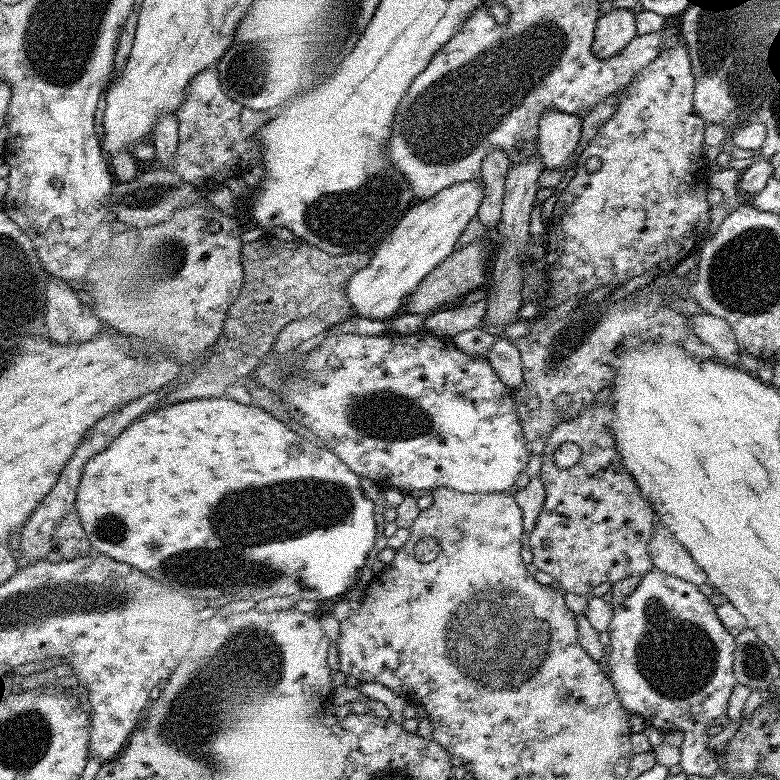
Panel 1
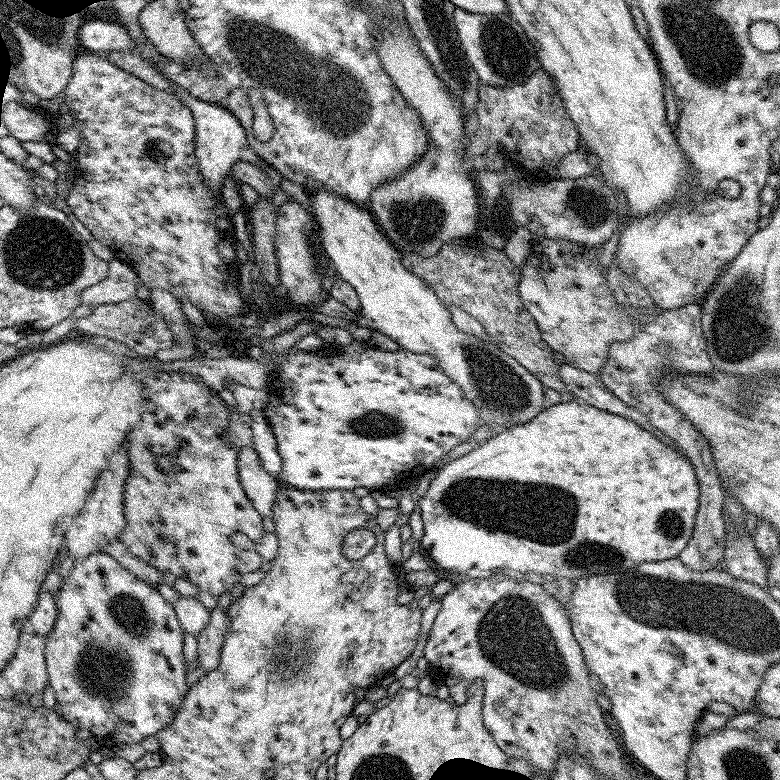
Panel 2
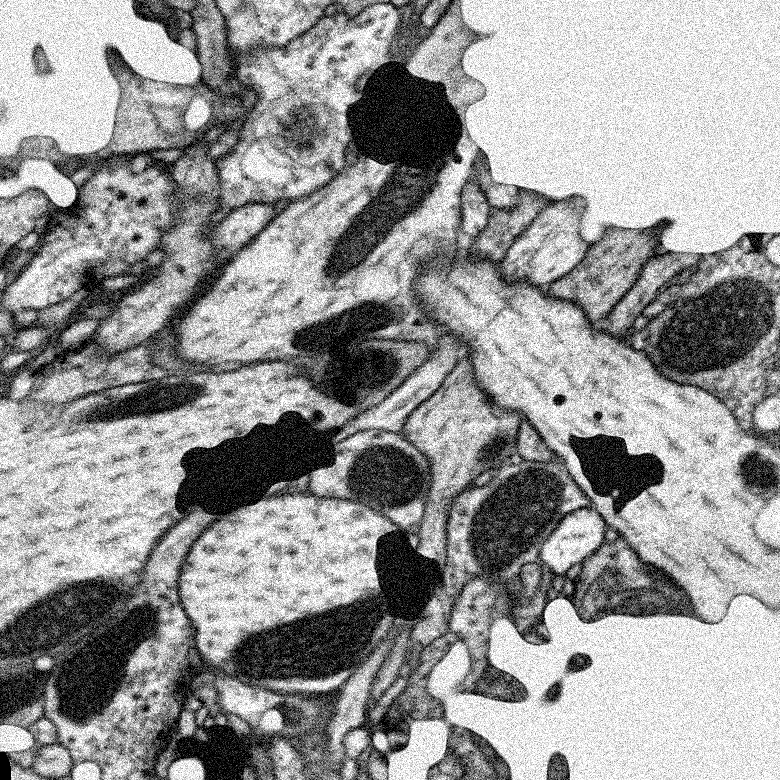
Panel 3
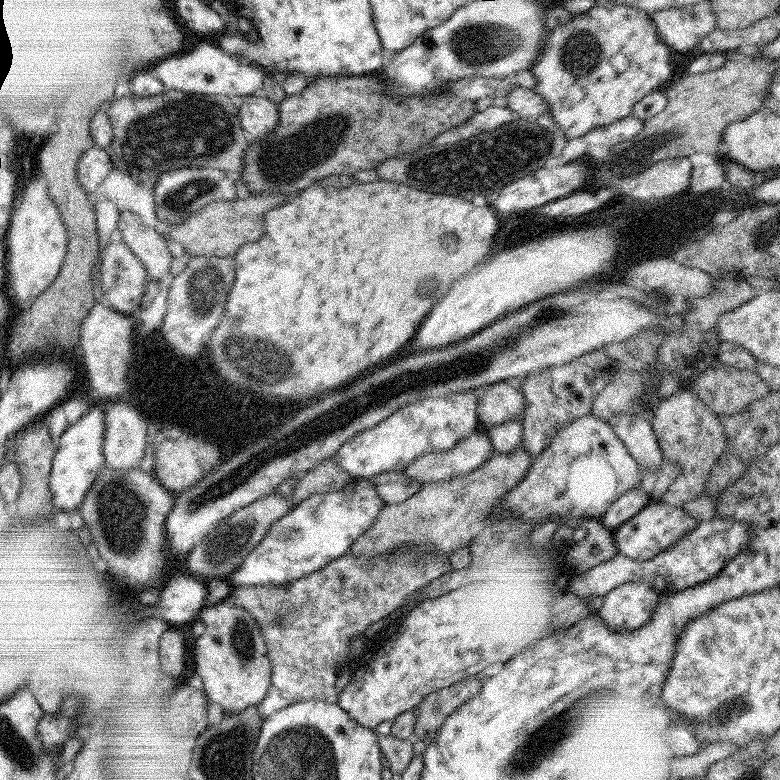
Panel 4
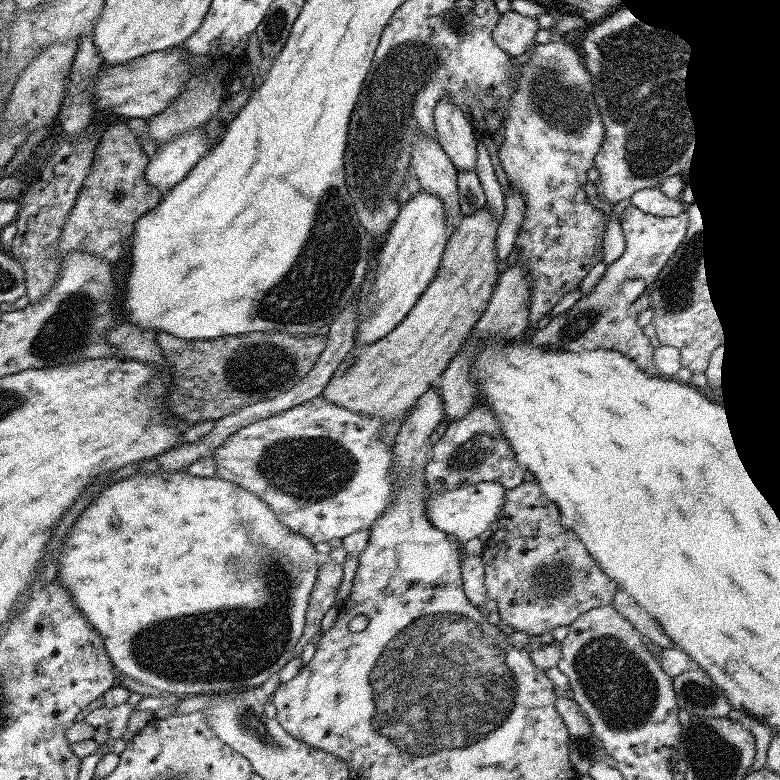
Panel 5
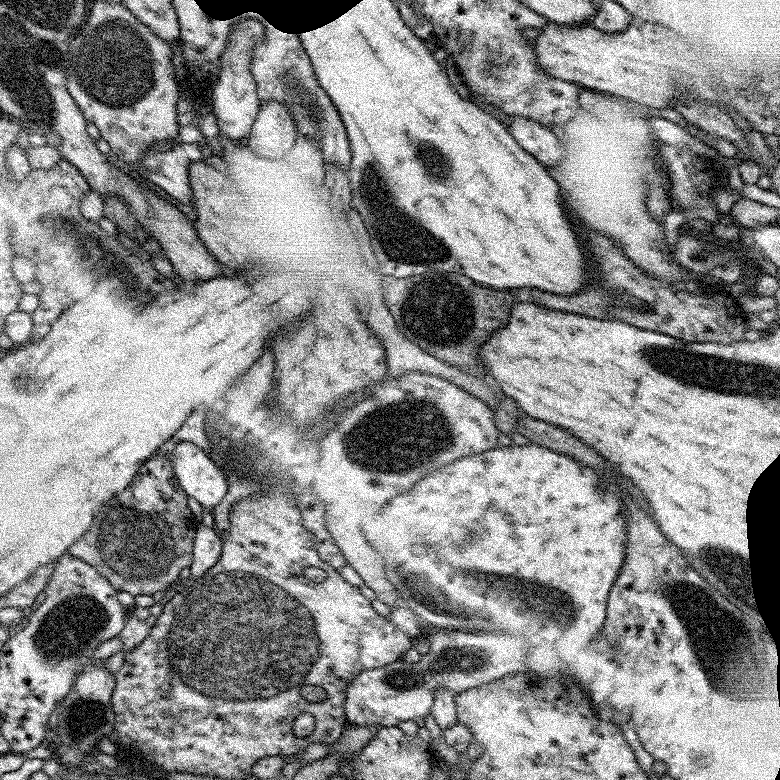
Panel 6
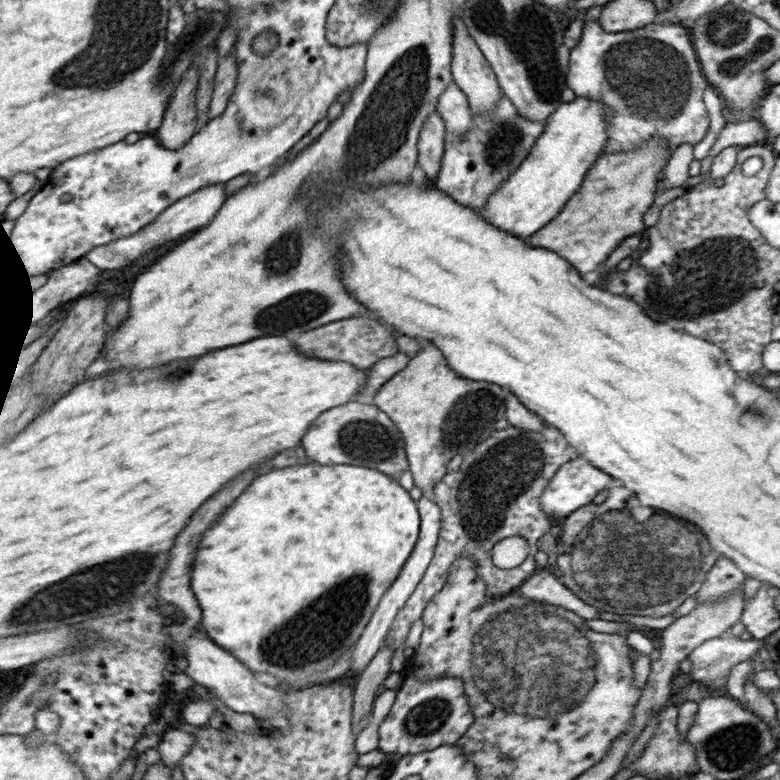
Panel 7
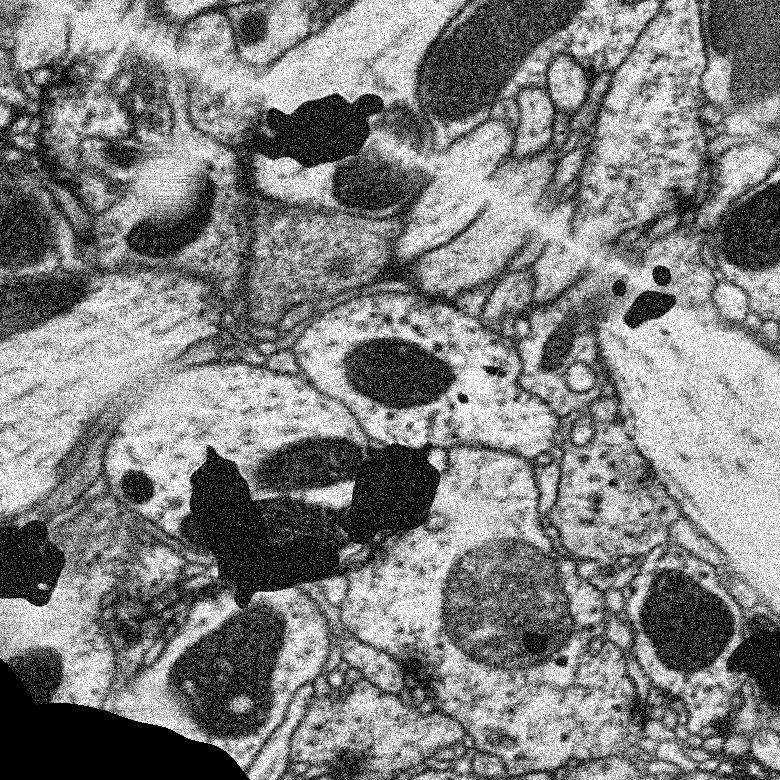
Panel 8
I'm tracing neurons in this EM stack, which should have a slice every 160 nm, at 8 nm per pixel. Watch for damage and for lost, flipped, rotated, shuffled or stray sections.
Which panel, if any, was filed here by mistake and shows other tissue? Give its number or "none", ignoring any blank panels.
4

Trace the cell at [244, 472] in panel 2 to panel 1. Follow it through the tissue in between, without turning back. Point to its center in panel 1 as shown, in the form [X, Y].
[532, 500]

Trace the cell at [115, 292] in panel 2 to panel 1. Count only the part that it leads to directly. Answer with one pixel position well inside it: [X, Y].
[715, 331]

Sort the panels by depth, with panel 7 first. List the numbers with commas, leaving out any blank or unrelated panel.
7, 3, 6, 5, 8, 1, 2

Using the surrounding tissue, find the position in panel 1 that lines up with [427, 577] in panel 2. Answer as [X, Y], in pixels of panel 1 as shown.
[361, 591]

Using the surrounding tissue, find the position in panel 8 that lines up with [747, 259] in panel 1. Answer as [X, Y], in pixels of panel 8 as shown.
[756, 224]

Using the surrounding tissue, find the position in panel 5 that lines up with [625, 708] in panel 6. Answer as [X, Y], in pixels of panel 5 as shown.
[84, 763]

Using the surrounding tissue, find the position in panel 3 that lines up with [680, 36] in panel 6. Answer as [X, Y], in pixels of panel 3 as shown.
[116, 67]

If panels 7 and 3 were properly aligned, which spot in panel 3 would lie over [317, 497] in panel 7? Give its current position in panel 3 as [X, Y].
[309, 535]

